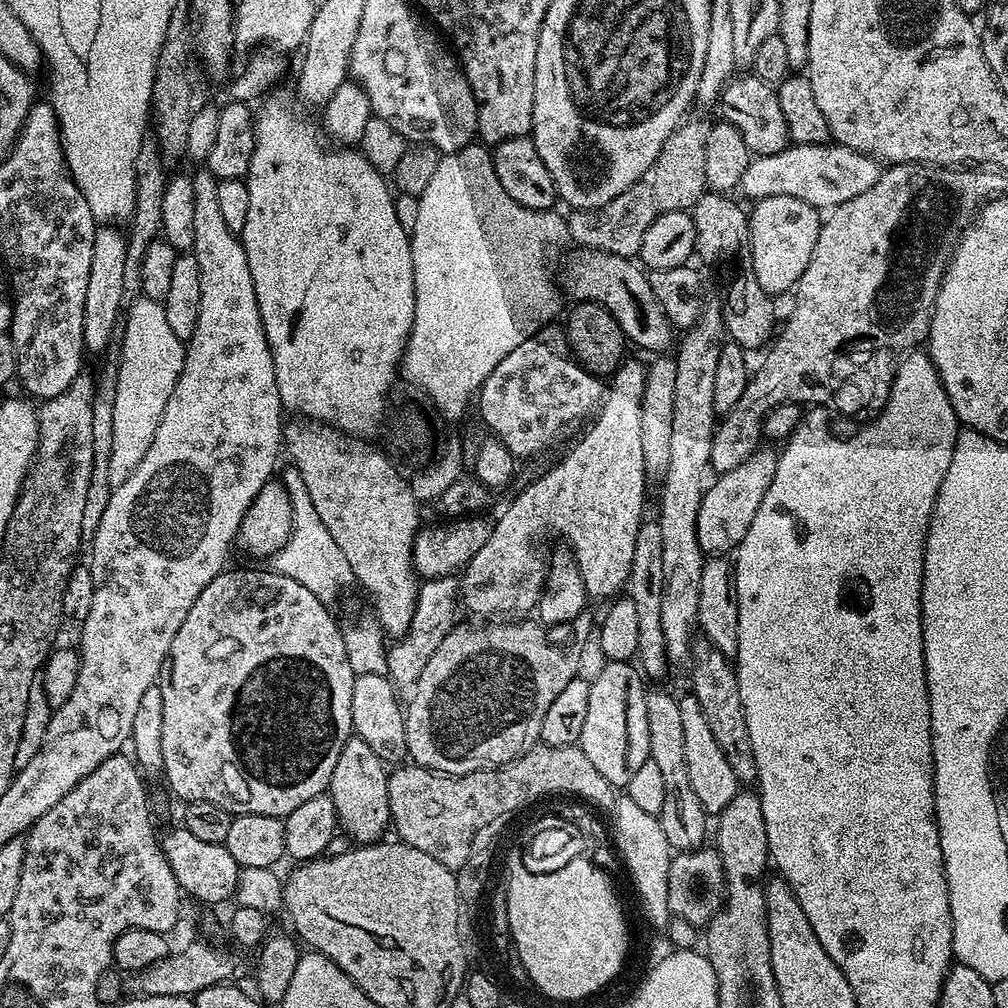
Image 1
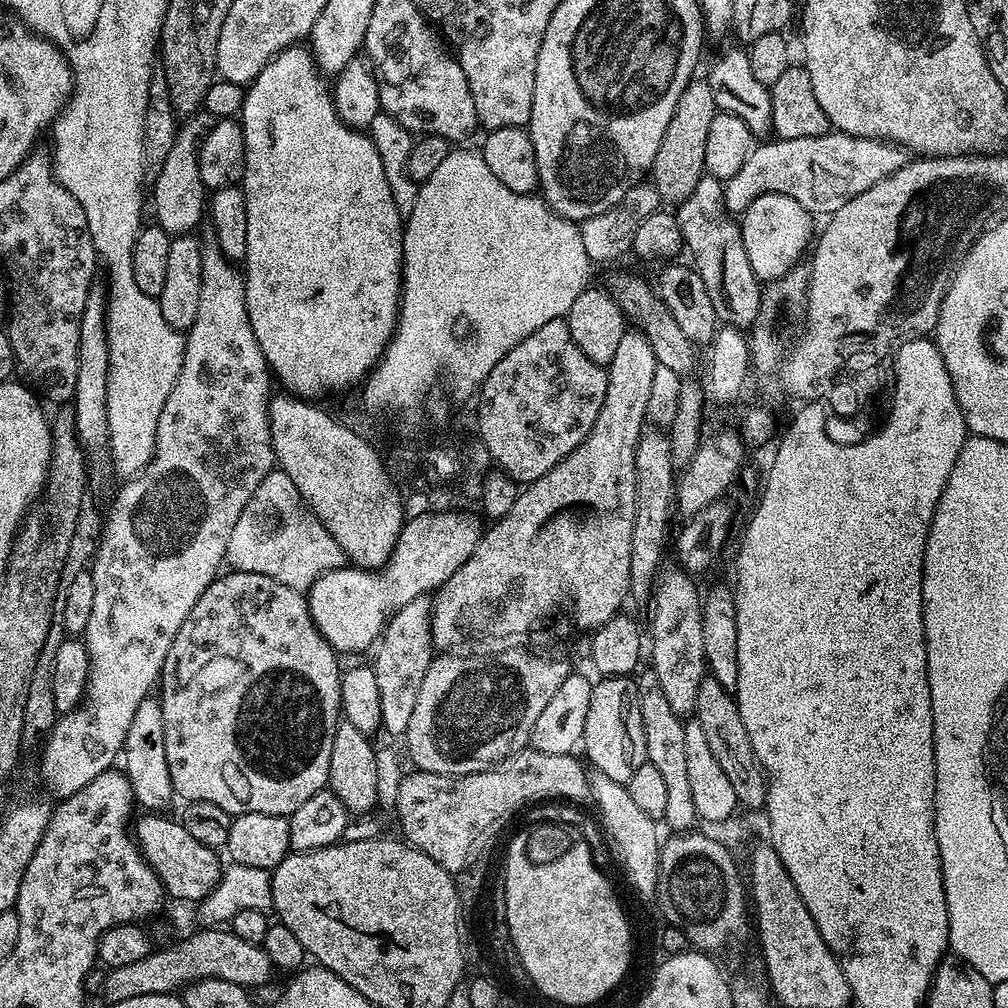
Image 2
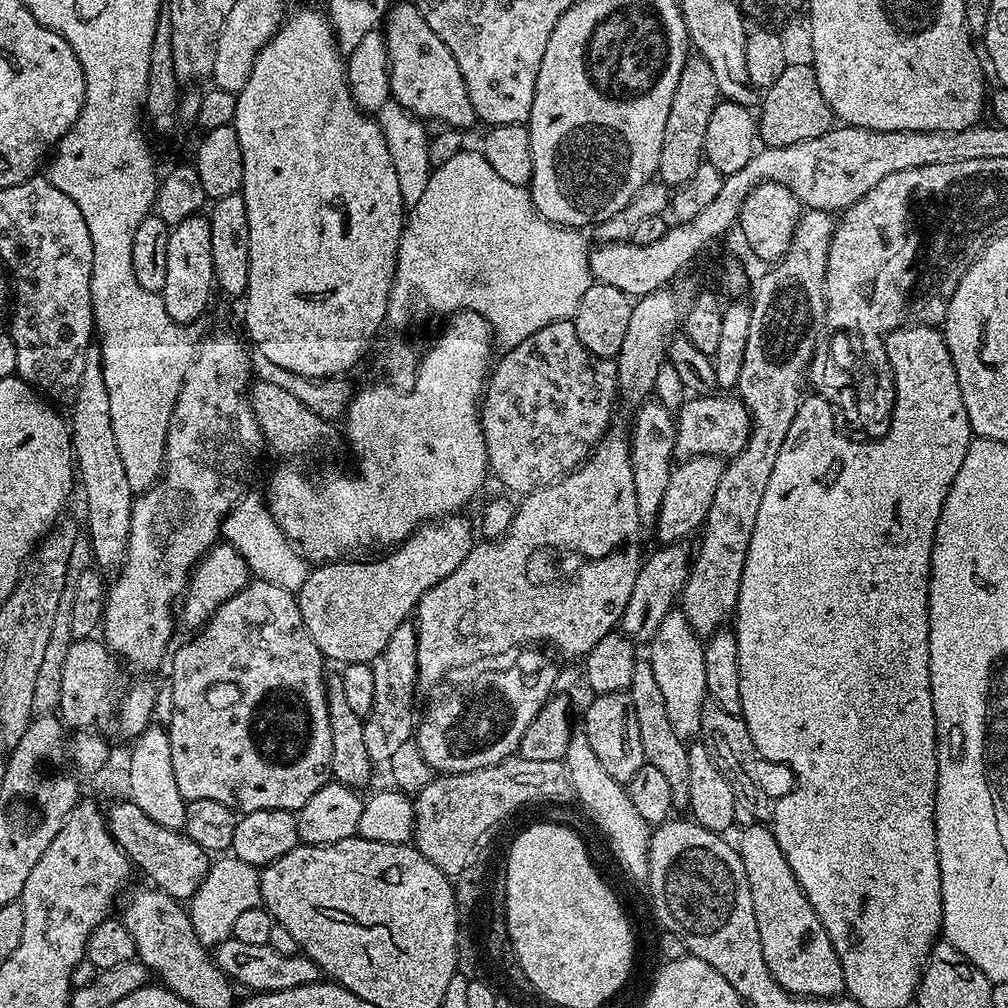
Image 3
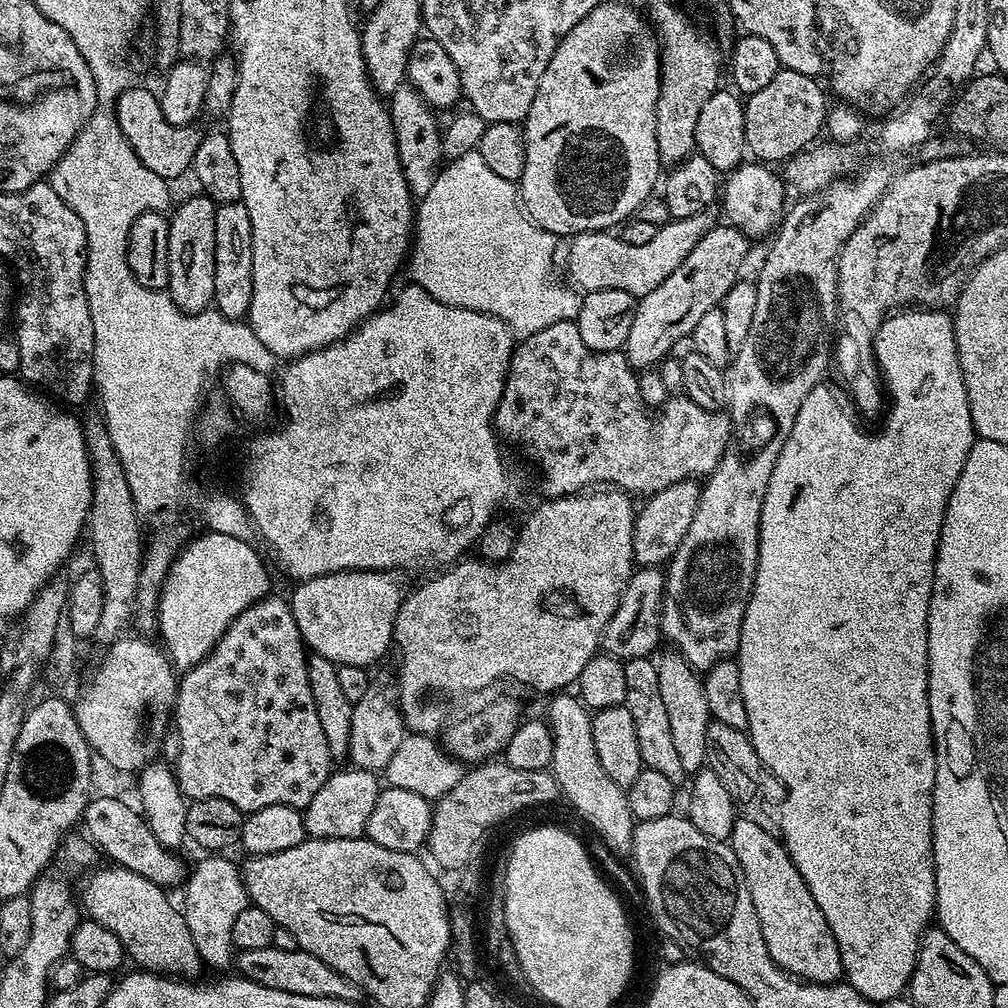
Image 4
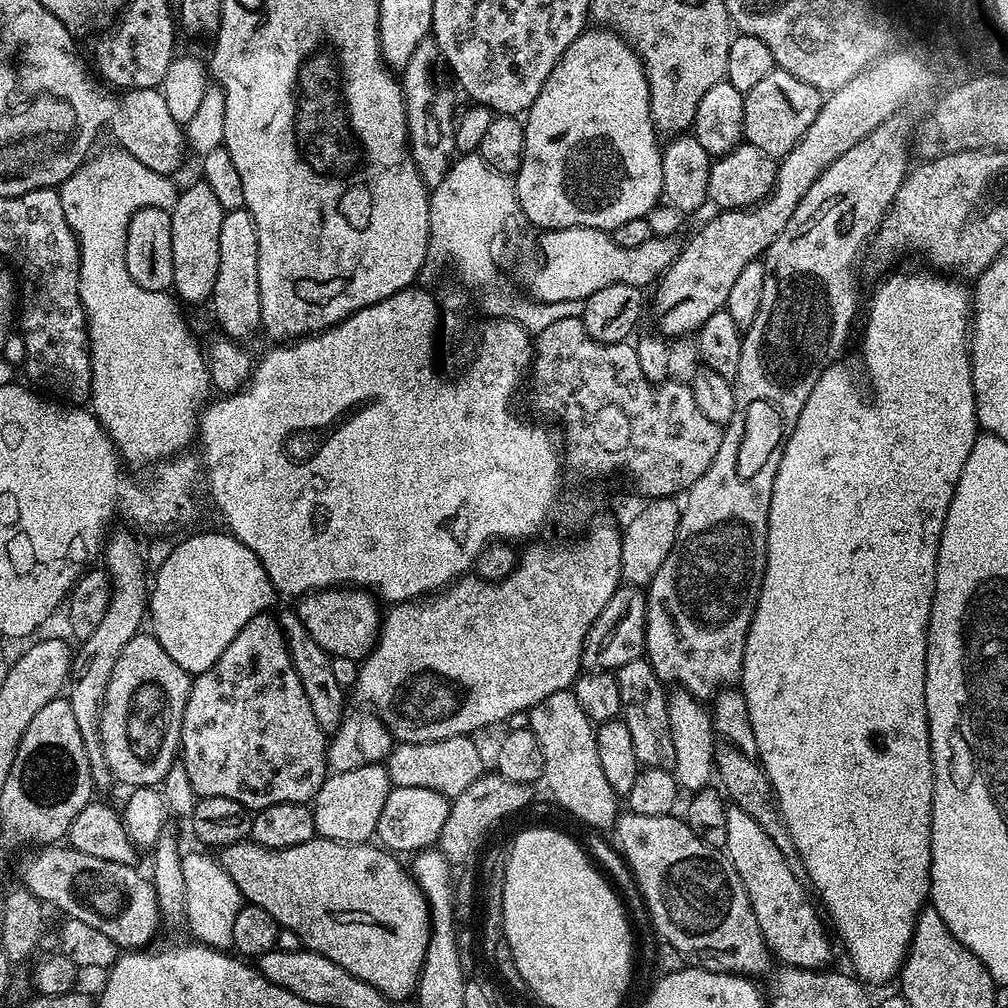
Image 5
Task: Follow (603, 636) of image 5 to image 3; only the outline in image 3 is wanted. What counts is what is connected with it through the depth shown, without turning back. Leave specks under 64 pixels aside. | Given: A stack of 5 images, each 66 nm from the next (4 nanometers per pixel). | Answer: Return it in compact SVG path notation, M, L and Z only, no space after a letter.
M683 543L663 545L652 557L645 559L638 570L638 578L634 578L634 590L630 590L630 602L626 602L626 610L620 616L619 631L633 642L651 641L652 635L662 626L662 618L677 603L680 591L688 577L690 552L684 549Z

